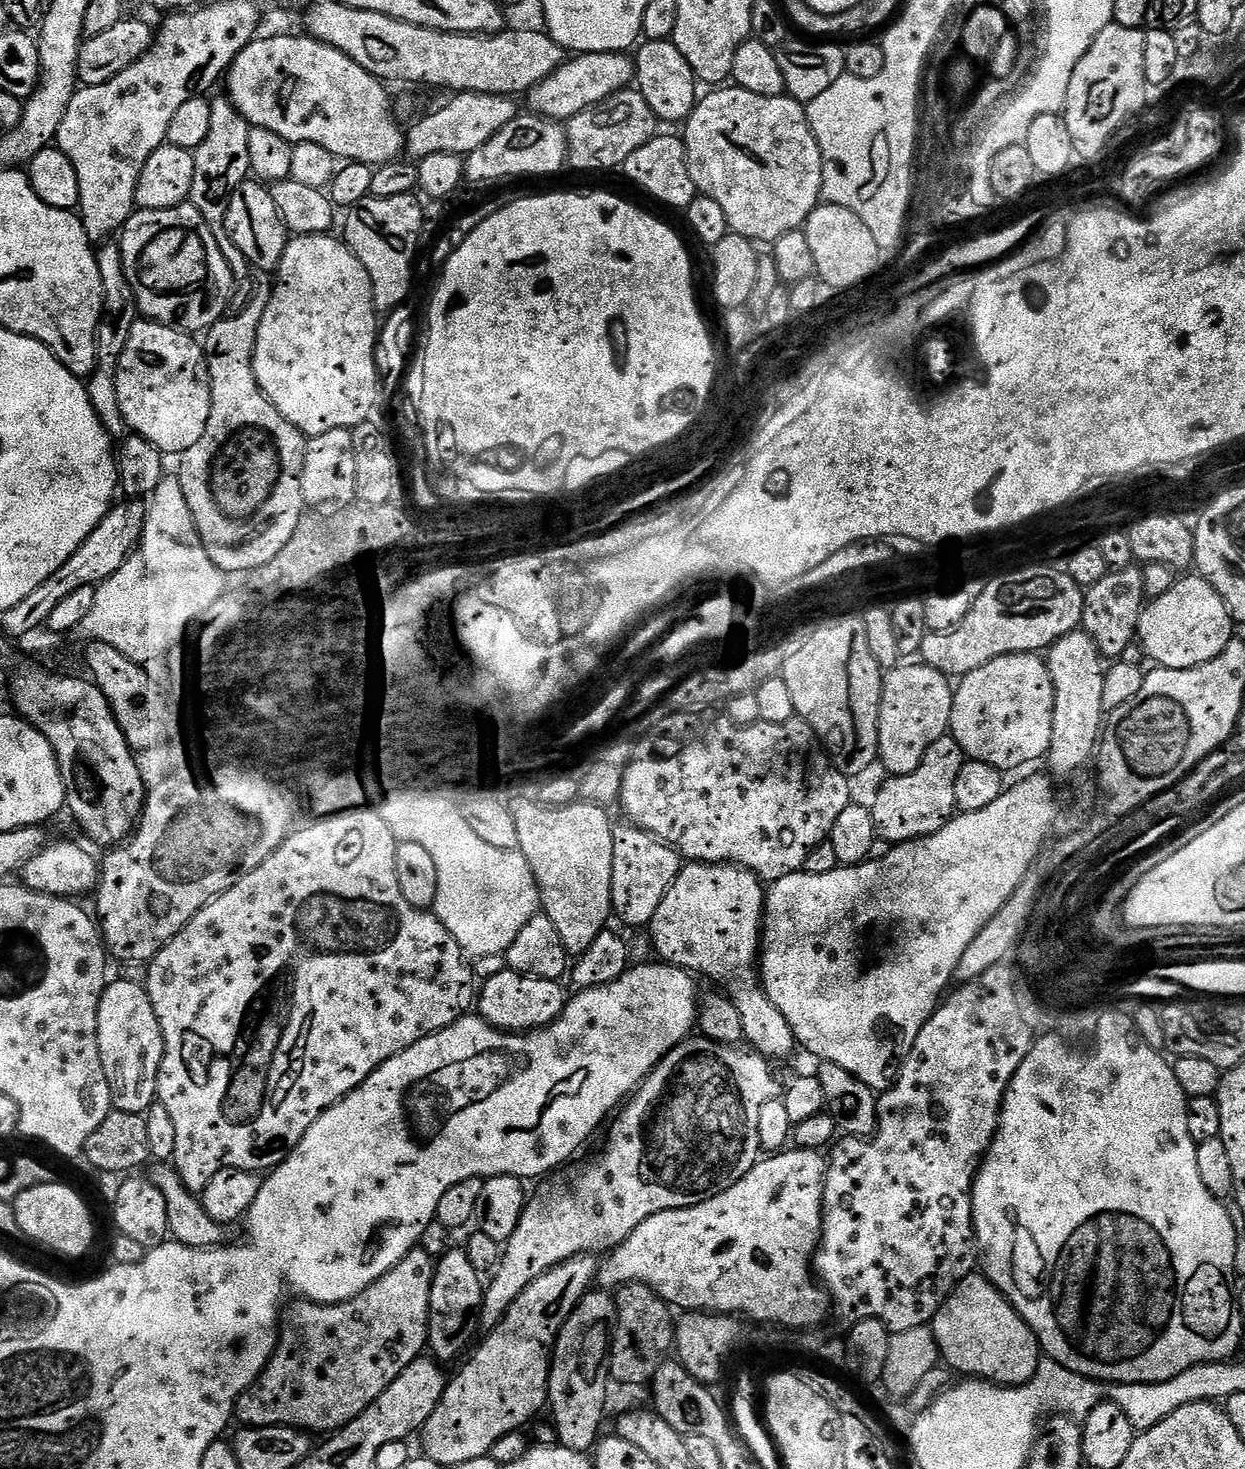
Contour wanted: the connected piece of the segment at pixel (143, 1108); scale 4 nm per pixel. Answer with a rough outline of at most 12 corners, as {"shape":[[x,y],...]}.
{"shape":[[105,987],[98,1050],[113,1109],[158,1100],[164,1057],[147,987]]}

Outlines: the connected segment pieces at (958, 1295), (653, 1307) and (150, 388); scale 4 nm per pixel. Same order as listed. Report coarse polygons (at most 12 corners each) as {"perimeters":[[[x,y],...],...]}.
{"perimeters":[[[983,1274],[930,1325],[964,1378],[1025,1384],[1042,1349]],[[649,1284],[615,1289],[606,1367],[647,1385],[673,1351],[673,1309]],[[138,318],[118,362],[124,423],[162,454],[206,434],[191,335]]]}

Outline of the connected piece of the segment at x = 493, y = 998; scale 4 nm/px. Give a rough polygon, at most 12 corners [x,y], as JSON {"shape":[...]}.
{"shape":[[496,972],[478,988],[478,1015],[499,1032],[546,1028],[564,984]]}

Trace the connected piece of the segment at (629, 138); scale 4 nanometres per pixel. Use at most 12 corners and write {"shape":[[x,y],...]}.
{"shape":[[639,90],[566,121],[567,163],[619,169],[658,135]]}

